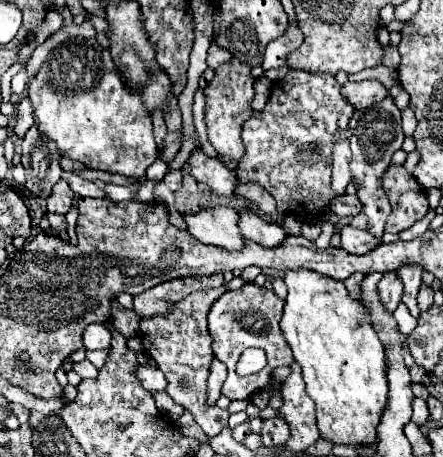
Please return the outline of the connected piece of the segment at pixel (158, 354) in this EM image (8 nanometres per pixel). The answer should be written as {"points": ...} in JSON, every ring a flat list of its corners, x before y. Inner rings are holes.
{"points":[[221,286,217,290,201,290,191,296,187,296,183,302,177,302,169,314,155,316,151,320,141,322,141,340,145,346,145,352,157,362,157,368,167,378,165,392,183,408,187,408,197,424,205,430,209,436,217,436,223,426,227,426,229,412,221,410,217,406,207,406,207,374,209,366,213,362,213,350,211,350,211,336,207,330,207,312,211,304,225,292,227,288]]}

